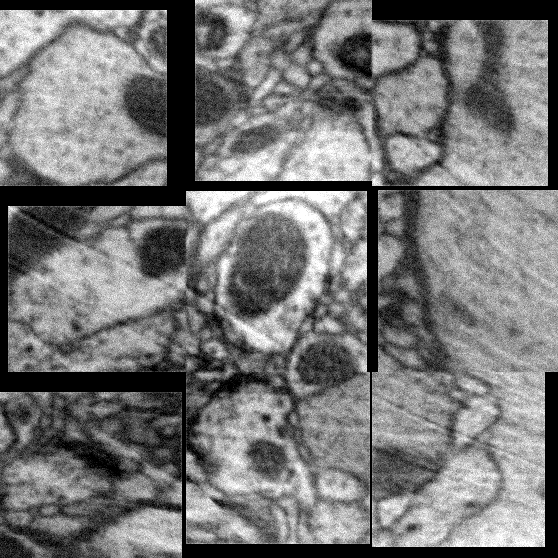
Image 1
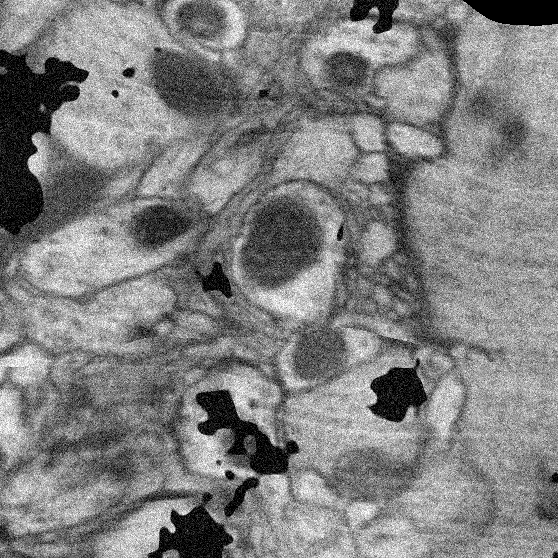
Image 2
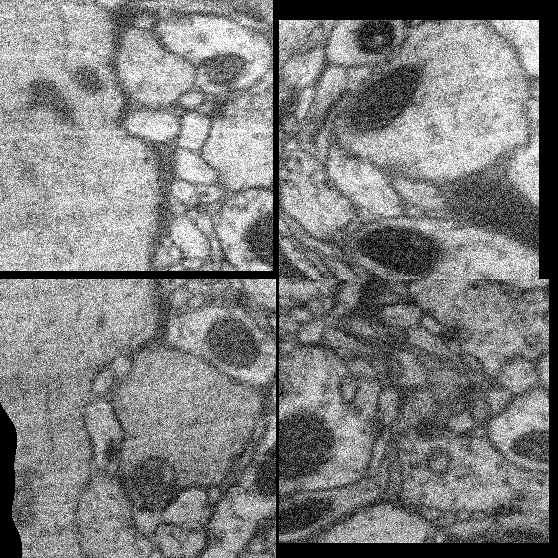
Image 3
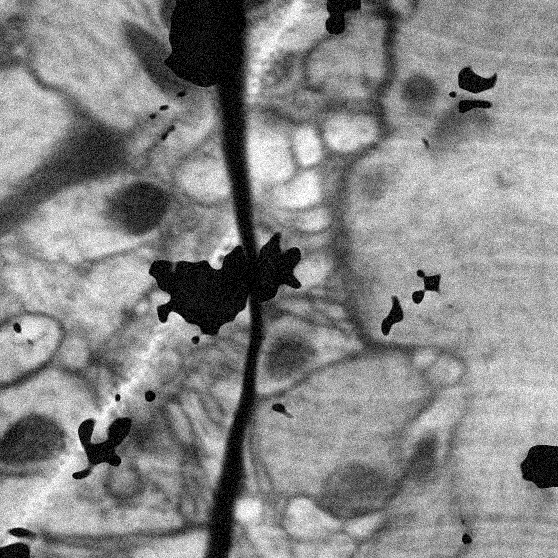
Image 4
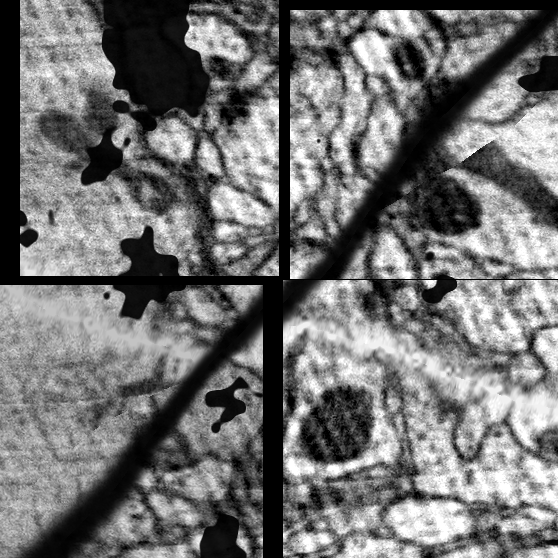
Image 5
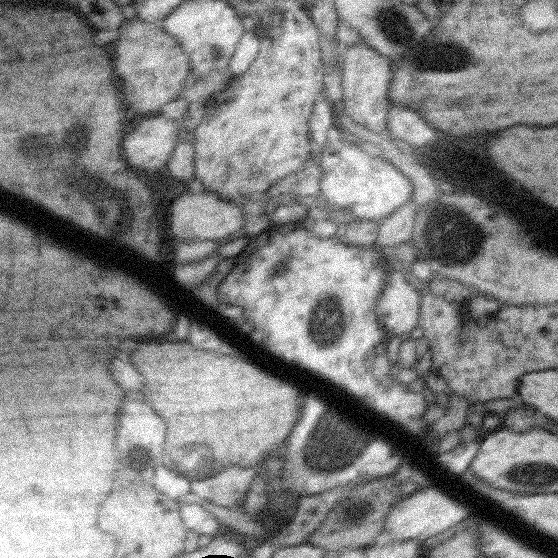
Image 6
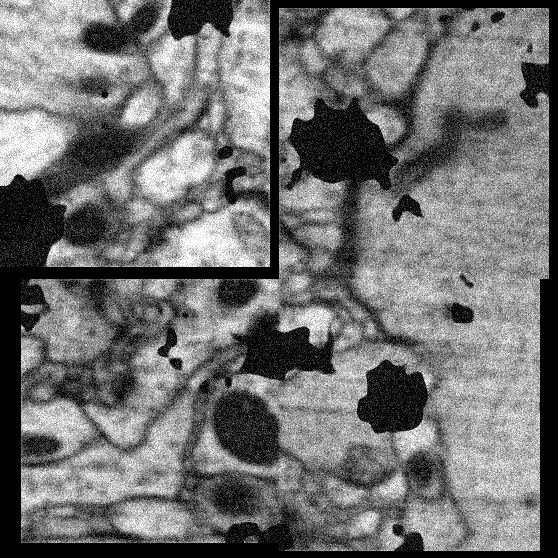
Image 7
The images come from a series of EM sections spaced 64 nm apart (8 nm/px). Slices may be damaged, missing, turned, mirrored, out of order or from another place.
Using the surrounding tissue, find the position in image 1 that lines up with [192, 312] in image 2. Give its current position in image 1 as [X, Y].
[180, 364]

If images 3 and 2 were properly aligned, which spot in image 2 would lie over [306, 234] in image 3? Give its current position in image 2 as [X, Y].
[225, 209]

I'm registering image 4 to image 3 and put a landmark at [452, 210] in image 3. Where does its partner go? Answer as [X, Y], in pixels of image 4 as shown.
[113, 164]

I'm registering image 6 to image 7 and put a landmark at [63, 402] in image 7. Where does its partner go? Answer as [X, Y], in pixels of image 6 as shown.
[500, 436]

